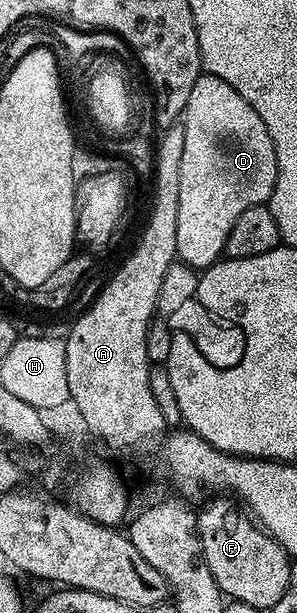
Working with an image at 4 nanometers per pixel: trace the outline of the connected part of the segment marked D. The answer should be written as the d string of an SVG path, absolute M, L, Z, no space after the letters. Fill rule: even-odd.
M203 72L189 92L189 104L183 110L181 125L185 132L185 148L181 151L181 180L177 188L177 248L178 261L202 272L224 257L229 232L237 224L237 216L245 208L262 206L275 187L277 156L265 120L225 80Z

